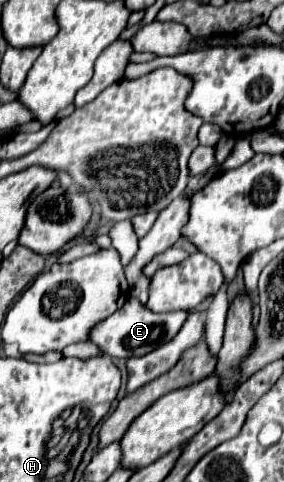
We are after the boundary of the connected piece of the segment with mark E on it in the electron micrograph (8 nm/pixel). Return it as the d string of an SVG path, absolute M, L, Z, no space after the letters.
M128 298L120 310L110 314L104 322L98 322L98 326L92 326L92 334L88 334L88 340L100 348L102 354L110 358L132 358L132 356L144 356L152 352L156 346L172 340L180 326L184 324L188 312L166 312L156 314L148 310L146 306L140 306L136 298Z

